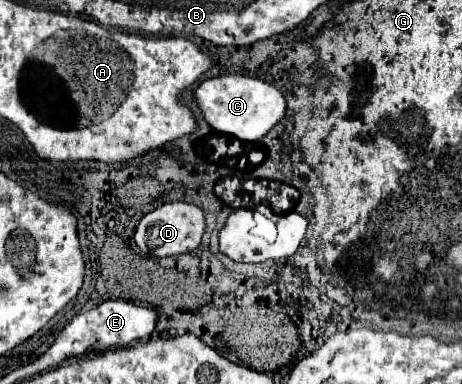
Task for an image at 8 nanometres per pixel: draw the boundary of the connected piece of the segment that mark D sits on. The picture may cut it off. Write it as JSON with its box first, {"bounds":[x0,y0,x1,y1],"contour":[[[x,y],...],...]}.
{"bounds":[135,202,205,256],"contour":[[[167,202],[151,212],[147,212],[137,228],[135,228],[135,242],[141,248],[143,254],[149,256],[177,256],[177,254],[187,254],[191,250],[195,250],[201,242],[205,230],[205,218],[203,218],[203,210],[195,204],[189,202]]]}

